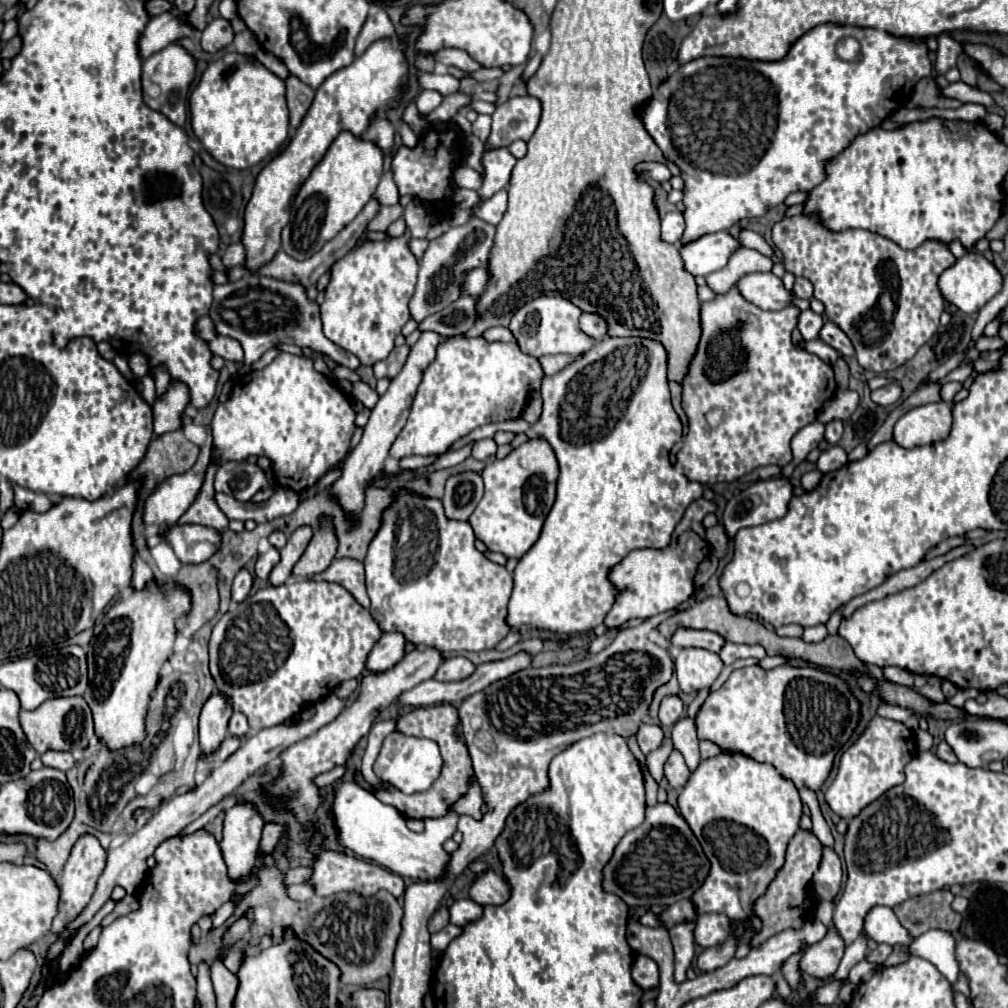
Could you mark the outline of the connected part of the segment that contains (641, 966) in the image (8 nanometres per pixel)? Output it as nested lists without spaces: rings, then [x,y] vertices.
[[[637,956],[633,962],[633,978],[637,978],[637,984],[643,990],[655,988],[659,984],[659,970],[657,964],[647,956]]]

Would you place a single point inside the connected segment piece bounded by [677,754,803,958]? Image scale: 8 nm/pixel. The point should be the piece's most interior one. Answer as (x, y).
(743, 813)

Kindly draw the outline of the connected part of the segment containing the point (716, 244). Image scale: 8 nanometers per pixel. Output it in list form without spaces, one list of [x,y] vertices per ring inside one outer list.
[[[717,232],[707,234],[697,242],[689,242],[689,246],[679,246],[679,252],[685,262],[685,270],[693,276],[707,276],[725,268],[733,252],[739,248],[739,240],[735,240],[729,232]]]

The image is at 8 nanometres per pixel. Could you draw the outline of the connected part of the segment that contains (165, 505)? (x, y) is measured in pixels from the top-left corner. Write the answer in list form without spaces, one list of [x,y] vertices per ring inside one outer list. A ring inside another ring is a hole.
[[[205,426],[205,430],[207,442],[201,446],[195,466],[185,474],[177,474],[161,482],[161,486],[157,486],[157,490],[145,502],[145,524],[173,524],[195,500],[203,484],[205,464],[209,464],[211,458],[211,426]]]

